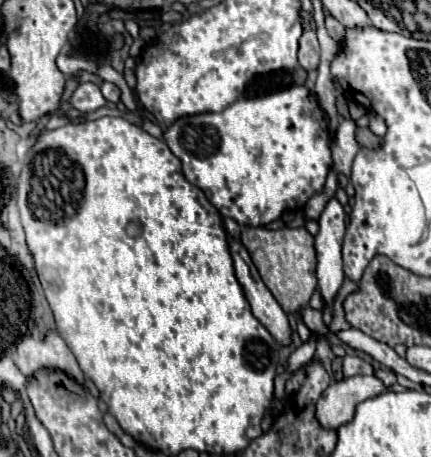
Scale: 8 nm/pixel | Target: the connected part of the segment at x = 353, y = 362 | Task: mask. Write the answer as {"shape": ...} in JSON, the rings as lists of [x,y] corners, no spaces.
{"shape":[[[346,355],[344,357],[342,371],[344,371],[344,377],[352,377],[352,375],[374,375],[374,367],[370,363],[366,363],[360,357],[352,357],[352,355]]]}

